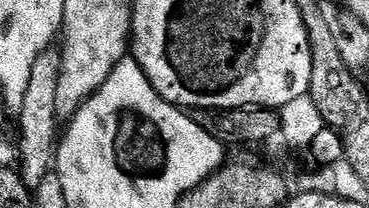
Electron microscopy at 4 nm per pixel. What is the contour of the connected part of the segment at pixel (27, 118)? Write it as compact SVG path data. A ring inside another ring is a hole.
M51 46L46 48L36 58L36 63L32 66L32 77L28 82L28 90L25 91L25 100L19 109L20 128L18 134L18 158L21 164L20 175L26 188L36 192L41 186L44 172L51 169L54 160L54 151L58 142L56 134L56 118L58 119L58 107L56 106L56 86L59 80L59 71L62 68L62 51L59 47ZM26 150L38 150L40 160L36 158L26 158ZM24 169L24 170L23 170Z

